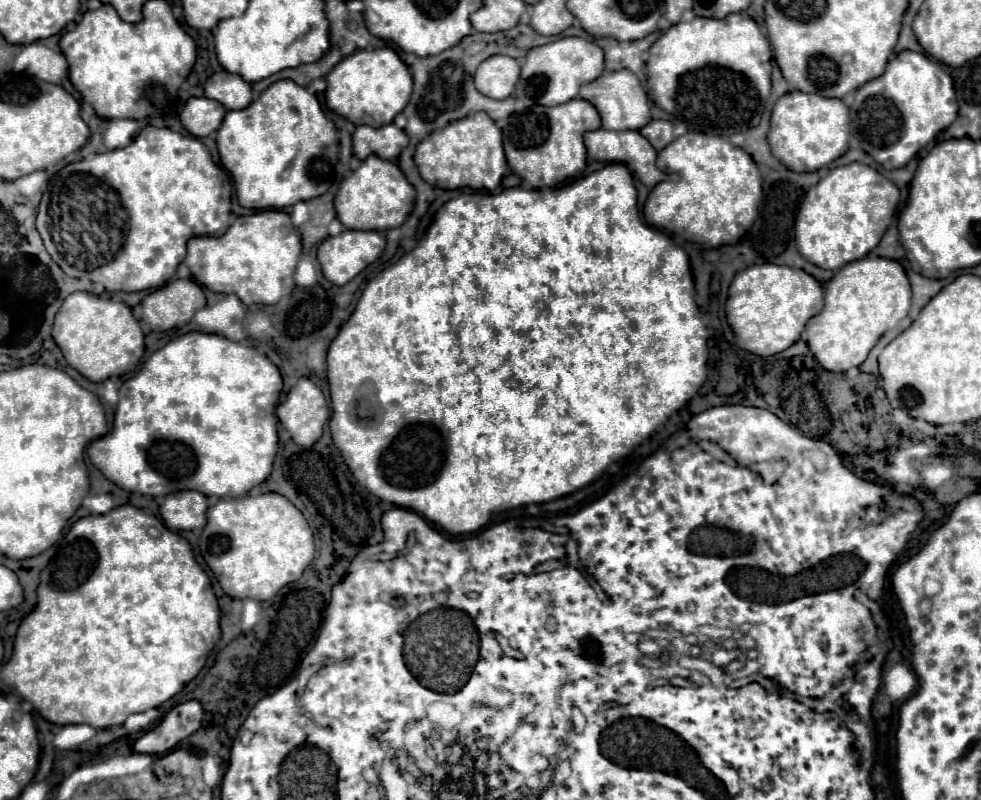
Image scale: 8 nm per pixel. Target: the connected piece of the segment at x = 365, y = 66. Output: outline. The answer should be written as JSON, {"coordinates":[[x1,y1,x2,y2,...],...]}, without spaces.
{"coordinates":[[392,48,358,50,338,62,326,76,326,106,352,124,384,126,400,114,412,94,412,76]]}

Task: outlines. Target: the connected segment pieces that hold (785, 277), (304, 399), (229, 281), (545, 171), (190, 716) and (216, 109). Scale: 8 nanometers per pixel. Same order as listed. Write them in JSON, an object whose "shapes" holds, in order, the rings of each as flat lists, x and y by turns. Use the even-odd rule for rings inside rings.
{"shapes":[[[766,262,736,274,726,300,726,320,742,350,756,356,772,356,790,348,800,338,804,324,818,314,822,306,824,290,814,276,798,268]],[[300,378,286,400,276,408,276,416,296,444,310,448,322,438,330,408,322,390,310,378]],[[260,210,248,216,238,216,220,238,190,238,184,264,190,268,193,279,212,292,234,292,244,304,248,304,250,292,250,302,258,306,270,306,278,304,296,288,294,272,300,254,302,238,290,222,290,216,282,210]],[[574,98,562,106,532,106,524,114,514,114,502,128,504,152,514,174,524,178,532,188,556,186,586,168,584,132,600,128,600,114,582,98]],[[190,700,174,706,158,726,142,734,134,742,134,750,142,754,164,754,170,752,178,742,188,738,200,728,202,722,202,704,198,700]],[[190,98,180,114,182,126,196,138,204,138,218,130,226,108,210,98]]]}

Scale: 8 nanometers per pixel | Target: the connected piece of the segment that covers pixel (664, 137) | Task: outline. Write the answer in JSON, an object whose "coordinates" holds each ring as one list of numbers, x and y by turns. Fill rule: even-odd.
{"coordinates":[[650,120,640,134,654,146,654,150,662,150,666,148,672,140,674,140,674,126,668,120]]}

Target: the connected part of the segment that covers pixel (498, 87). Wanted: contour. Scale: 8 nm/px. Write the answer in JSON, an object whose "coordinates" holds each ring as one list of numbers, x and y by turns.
{"coordinates":[[490,56,484,60,476,74,474,82,480,94,494,98,494,100,506,100,512,96,514,86,518,84,520,64,510,56]]}

